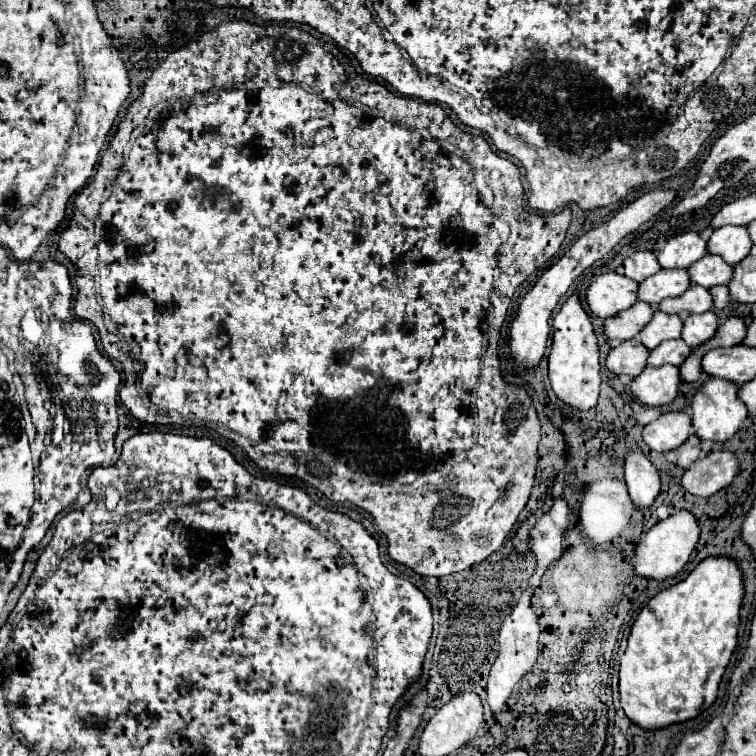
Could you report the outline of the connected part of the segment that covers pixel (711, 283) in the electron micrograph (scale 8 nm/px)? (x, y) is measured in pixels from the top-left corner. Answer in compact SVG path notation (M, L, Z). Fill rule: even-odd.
M706 253L698 263L694 263L688 269L688 273L690 273L692 283L710 289L710 287L716 287L716 285L730 283L730 279L734 275L734 267L728 265L720 255Z

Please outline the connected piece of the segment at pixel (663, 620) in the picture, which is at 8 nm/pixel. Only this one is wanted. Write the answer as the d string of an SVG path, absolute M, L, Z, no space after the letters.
M716 555L700 561L686 579L648 601L650 609L642 609L636 617L626 653L620 659L620 705L636 725L644 729L662 729L692 719L714 703L724 669L736 649L742 597L744 579L740 565L728 555Z

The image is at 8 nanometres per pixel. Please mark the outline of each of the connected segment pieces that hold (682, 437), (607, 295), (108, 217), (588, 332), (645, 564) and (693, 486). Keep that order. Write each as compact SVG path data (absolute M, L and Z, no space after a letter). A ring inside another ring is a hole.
M686 411L662 413L656 421L648 423L642 431L644 443L660 453L680 447L692 433L692 419Z
M618 273L598 275L588 287L586 301L596 317L614 317L638 301L638 283Z
M240 19L229 20L228 23L222 23L220 27L216 27L214 31L204 33L198 41L192 41L186 47L182 47L182 49L174 51L172 55L168 55L168 59L162 65L158 65L156 71L152 73L152 77L146 81L142 97L130 105L130 109L126 111L124 119L120 121L118 131L116 131L116 135L114 135L114 139L110 143L112 151L118 151L118 149L122 149L122 151L116 153L116 155L114 153L102 155L98 167L104 167L104 159L106 159L108 173L96 173L92 183L88 187L84 187L80 195L75 198L72 223L70 223L68 231L64 231L60 235L60 241L58 241L60 251L72 263L77 264L83 255L86 255L86 259L90 259L90 275L80 275L80 277L74 279L76 287L78 287L78 295L76 295L76 301L74 301L74 313L80 319L90 321L92 325L96 325L106 353L112 359L122 363L125 378L124 385L119 391L119 396L122 403L139 421L147 424L168 426L178 425L188 419L191 420L192 417L198 417L198 419L222 423L228 429L232 429L232 431L236 431L236 433L240 433L240 435L244 435L244 437L248 437L252 441L262 441L262 449L260 445L254 446L249 441L243 445L247 455L258 467L268 469L268 471L279 475L302 479L308 485L312 485L318 491L322 491L332 501L352 501L356 507L366 509L368 513L372 513L378 529L388 539L388 545L390 545L388 553L390 553L390 557L394 561L404 563L406 567L414 569L420 575L432 575L432 577L444 577L444 575L468 569L470 565L484 561L488 555L492 555L496 549L500 549L500 545L504 543L504 539L512 531L514 523L518 521L518 515L524 509L524 505L526 505L526 501L530 497L530 489L534 485L534 473L536 473L536 461L538 461L536 449L538 449L538 443L540 443L540 419L536 415L532 397L526 393L526 389L516 385L516 383L508 383L502 377L498 354L501 337L500 330L512 296L516 293L520 283L524 283L538 267L542 267L546 261L550 261L556 255L556 251L560 249L560 245L562 245L562 241L566 237L570 219L572 219L572 211L566 207L566 209L562 209L560 213L556 213L552 217L540 217L536 213L528 213L524 209L524 203L522 203L524 201L524 187L522 187L522 181L520 181L520 169L510 159L496 155L482 135L472 135L472 133L460 131L454 125L454 121L450 119L450 115L439 104L402 97L402 95L388 90L378 81L364 79L362 75L354 71L354 67L350 63L350 57L344 55L334 43L324 43L324 41L320 41L318 37L310 35L304 29L282 25L282 35L278 35L278 39L266 39L266 35L270 35L270 31L274 31L274 25L266 27L266 25L256 25L256 23L248 23L248 21ZM400 415L402 415L402 435L398 435L398 427L396 427L396 423L400 421ZM336 455L338 457L348 457L350 455L350 459L342 459L342 465L346 465L346 467L338 467L338 457Z
M578 293L570 295L554 317L554 335L552 335L552 351L550 351L550 385L554 393L568 405L576 409L590 409L596 405L600 391L600 351L598 339L590 321L590 315L580 305Z
M682 509L674 515L670 515L664 521L658 521L644 537L642 541L636 545L636 553L632 559L632 565L636 569L638 575L642 577L650 577L650 579L668 579L674 577L682 571L682 567L688 563L690 553L694 551L696 543L700 537L700 527L698 527L698 519Z
M712 451L702 459L696 459L682 477L686 491L698 497L714 495L732 483L738 471L738 457L730 451Z

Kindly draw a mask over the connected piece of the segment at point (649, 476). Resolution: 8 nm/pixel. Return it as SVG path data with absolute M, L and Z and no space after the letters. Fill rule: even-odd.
M642 453L626 457L626 485L630 499L638 511L648 509L660 493L660 477L656 467Z

